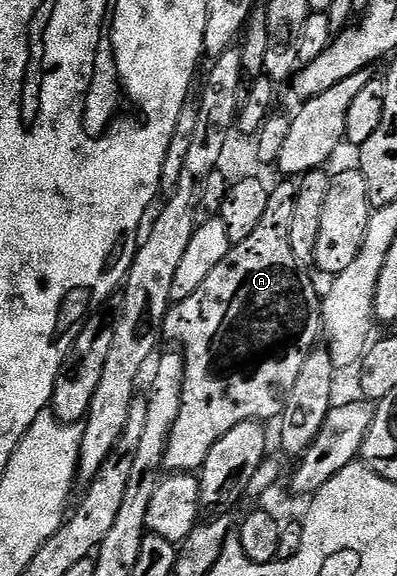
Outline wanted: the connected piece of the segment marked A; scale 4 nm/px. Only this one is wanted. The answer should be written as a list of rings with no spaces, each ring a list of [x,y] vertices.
[[[280,179],[275,186],[274,184],[268,191],[268,202],[266,203],[266,211],[262,215],[262,219],[258,223],[252,234],[246,235],[246,239],[235,242],[232,248],[228,250],[226,259],[222,259],[222,263],[218,263],[218,267],[214,267],[214,271],[210,271],[210,275],[206,275],[206,280],[202,282],[202,287],[198,287],[198,291],[194,291],[194,295],[190,295],[186,299],[175,302],[172,308],[168,310],[166,319],[164,320],[163,336],[168,337],[172,341],[177,341],[179,348],[184,355],[184,382],[182,383],[182,411],[178,411],[178,419],[174,419],[174,431],[170,431],[170,439],[166,447],[166,455],[164,456],[164,469],[172,473],[191,473],[195,474],[204,465],[206,455],[210,455],[210,447],[214,447],[214,443],[218,443],[218,439],[222,439],[222,435],[226,435],[226,431],[238,427],[238,423],[246,423],[247,421],[258,421],[268,423],[268,420],[279,418],[284,412],[284,404],[290,395],[290,391],[294,388],[294,383],[298,379],[298,371],[302,371],[302,363],[306,363],[308,354],[317,348],[318,342],[322,337],[322,297],[318,292],[316,294],[316,285],[307,277],[305,270],[298,263],[298,259],[294,259],[294,251],[290,251],[290,226],[294,219],[294,199],[298,195],[298,184],[292,179]]]

